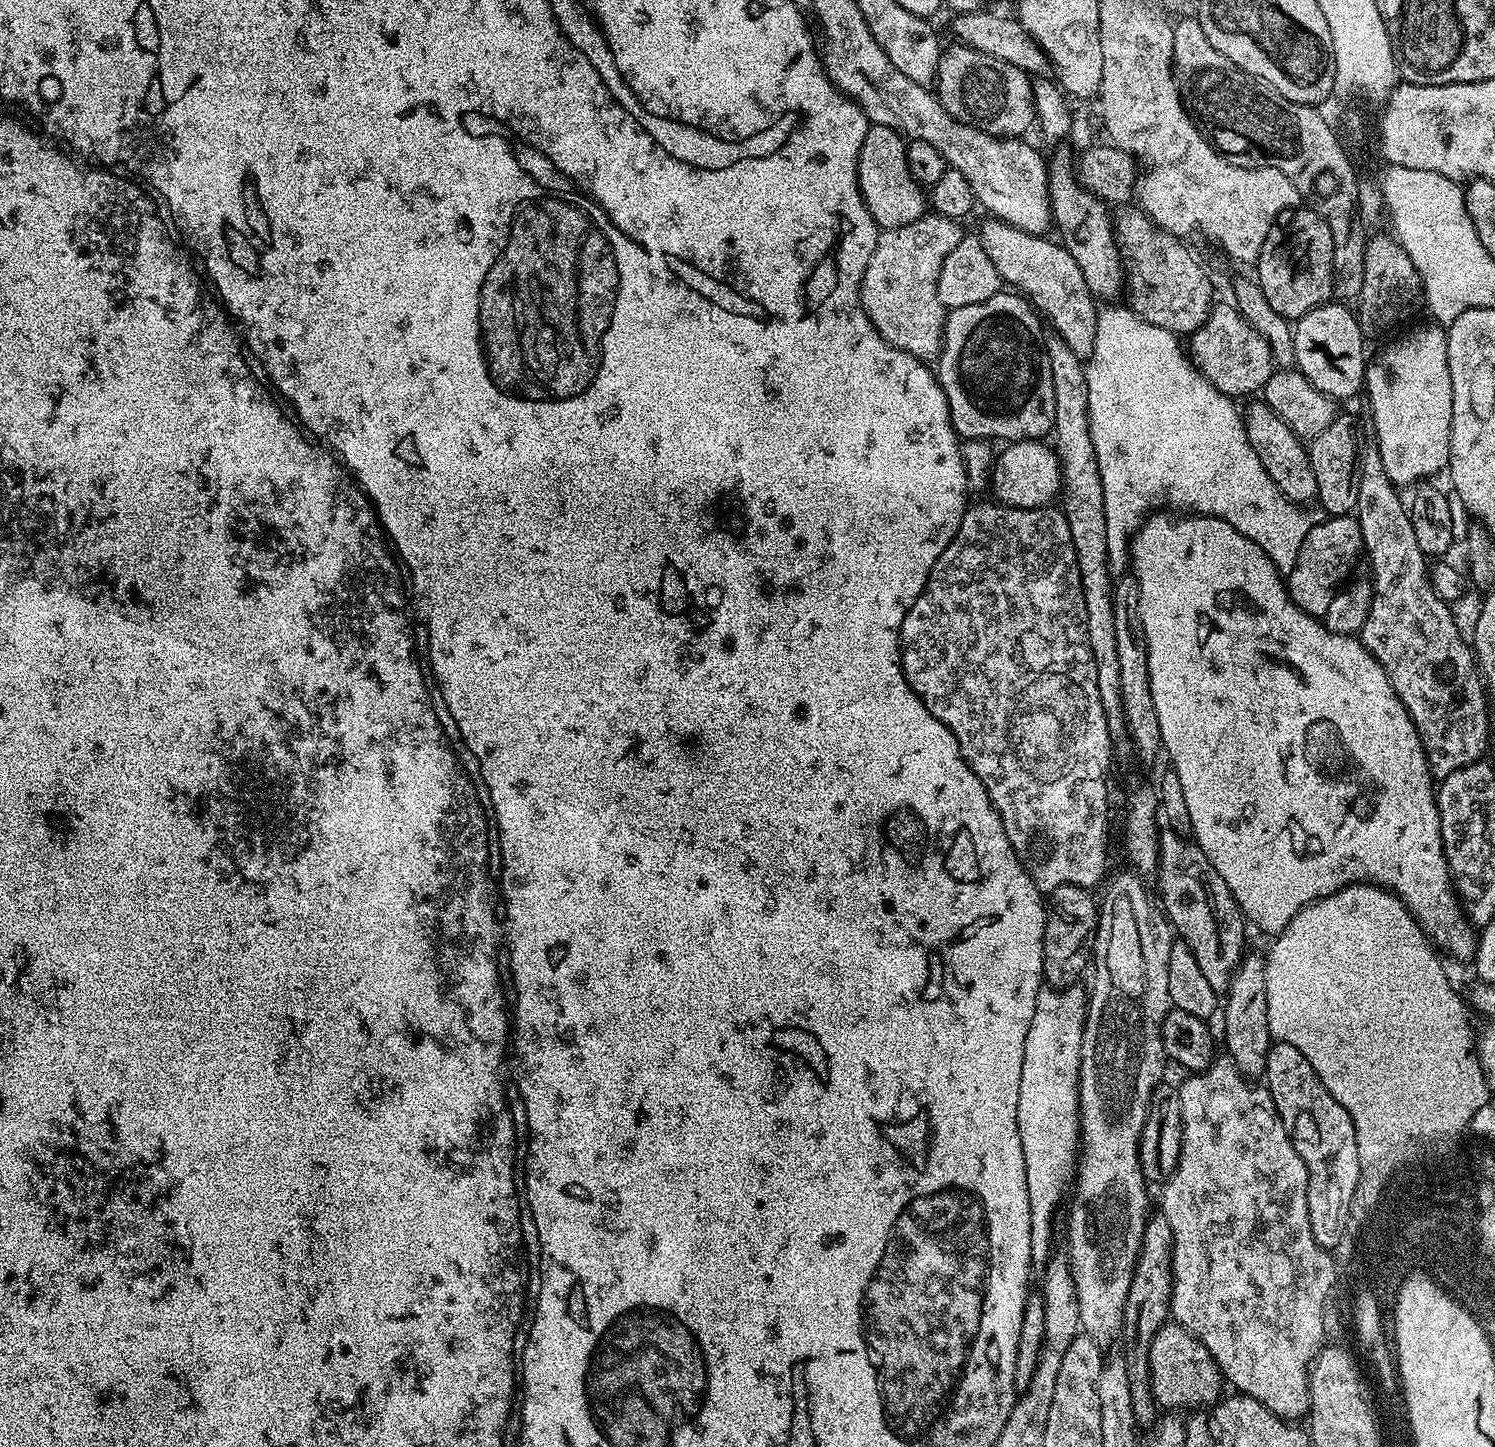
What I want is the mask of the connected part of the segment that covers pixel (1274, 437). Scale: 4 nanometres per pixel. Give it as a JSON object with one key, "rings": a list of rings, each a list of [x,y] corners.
{"rings":[[[1265,402],[1252,404],[1243,413],[1246,438],[1250,438],[1250,446],[1254,446],[1254,454],[1258,454],[1258,462],[1266,466],[1266,474],[1274,478],[1278,490],[1286,494],[1295,504],[1307,505],[1316,500],[1318,482],[1314,482],[1314,470],[1310,466],[1310,458],[1305,441],[1300,438]]]}

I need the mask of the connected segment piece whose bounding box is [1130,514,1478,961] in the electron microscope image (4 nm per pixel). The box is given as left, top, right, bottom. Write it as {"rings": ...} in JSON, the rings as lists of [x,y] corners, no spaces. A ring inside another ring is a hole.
{"rings":[[[1153,514],[1149,516],[1144,521],[1144,525],[1140,527],[1139,532],[1132,537],[1130,545],[1130,568],[1136,577],[1136,585],[1140,588],[1138,619],[1140,628],[1144,631],[1146,646],[1148,647],[1150,689],[1153,694],[1155,713],[1158,714],[1161,745],[1163,751],[1165,753],[1168,751],[1168,756],[1172,759],[1172,764],[1170,764],[1171,771],[1176,772],[1178,774],[1178,782],[1182,782],[1182,795],[1186,798],[1186,810],[1190,810],[1191,835],[1194,837],[1194,843],[1200,847],[1202,854],[1206,854],[1210,866],[1214,866],[1214,870],[1218,870],[1218,874],[1222,874],[1222,882],[1226,882],[1230,894],[1236,899],[1237,906],[1244,913],[1245,921],[1251,927],[1253,924],[1254,927],[1261,928],[1264,932],[1278,934],[1292,921],[1294,914],[1298,914],[1307,904],[1313,904],[1321,896],[1334,894],[1338,889],[1347,888],[1350,884],[1371,882],[1381,888],[1387,888],[1410,909],[1412,916],[1415,917],[1421,928],[1424,929],[1424,933],[1436,945],[1437,949],[1443,950],[1445,953],[1448,951],[1450,955],[1457,956],[1460,960],[1471,961],[1476,955],[1478,932],[1470,923],[1468,917],[1464,915],[1462,905],[1450,883],[1448,863],[1444,857],[1442,830],[1440,829],[1440,810],[1436,805],[1437,789],[1434,787],[1434,777],[1432,771],[1428,769],[1428,759],[1424,753],[1422,738],[1418,734],[1418,730],[1414,726],[1406,706],[1398,698],[1394,686],[1390,686],[1390,678],[1386,674],[1386,670],[1382,670],[1382,666],[1376,661],[1374,654],[1370,654],[1368,647],[1361,644],[1356,636],[1343,636],[1337,632],[1332,632],[1317,617],[1306,614],[1298,607],[1290,598],[1287,583],[1282,579],[1280,571],[1274,566],[1274,562],[1270,562],[1268,555],[1254,542],[1250,542],[1250,538],[1238,534],[1238,530],[1234,530],[1234,526],[1230,526],[1224,520],[1219,520],[1217,516],[1184,514],[1181,515],[1181,520],[1175,520],[1172,516],[1175,515]]]}

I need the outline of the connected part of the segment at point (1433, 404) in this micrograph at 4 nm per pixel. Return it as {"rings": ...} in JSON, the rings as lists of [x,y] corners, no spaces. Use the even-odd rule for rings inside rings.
{"rings":[[[1427,322],[1421,328],[1405,334],[1401,340],[1388,344],[1376,357],[1369,359],[1364,374],[1364,388],[1372,403],[1370,427],[1376,431],[1378,450],[1382,454],[1382,466],[1390,482],[1419,485],[1432,478],[1436,471],[1447,469],[1450,458],[1450,418],[1452,417],[1452,391],[1450,390],[1450,366],[1446,346],[1448,333],[1441,325]]]}

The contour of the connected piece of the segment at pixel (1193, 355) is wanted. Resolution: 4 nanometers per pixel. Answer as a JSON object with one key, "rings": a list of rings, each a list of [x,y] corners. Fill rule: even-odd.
{"rings":[[[1232,302],[1213,303],[1206,322],[1198,331],[1191,333],[1190,340],[1192,345],[1189,343],[1186,351],[1192,365],[1204,373],[1204,377],[1222,394],[1233,398],[1248,396],[1251,392],[1263,393],[1272,373],[1278,368],[1266,338],[1262,338],[1262,334],[1258,334],[1258,330],[1246,322]]]}

